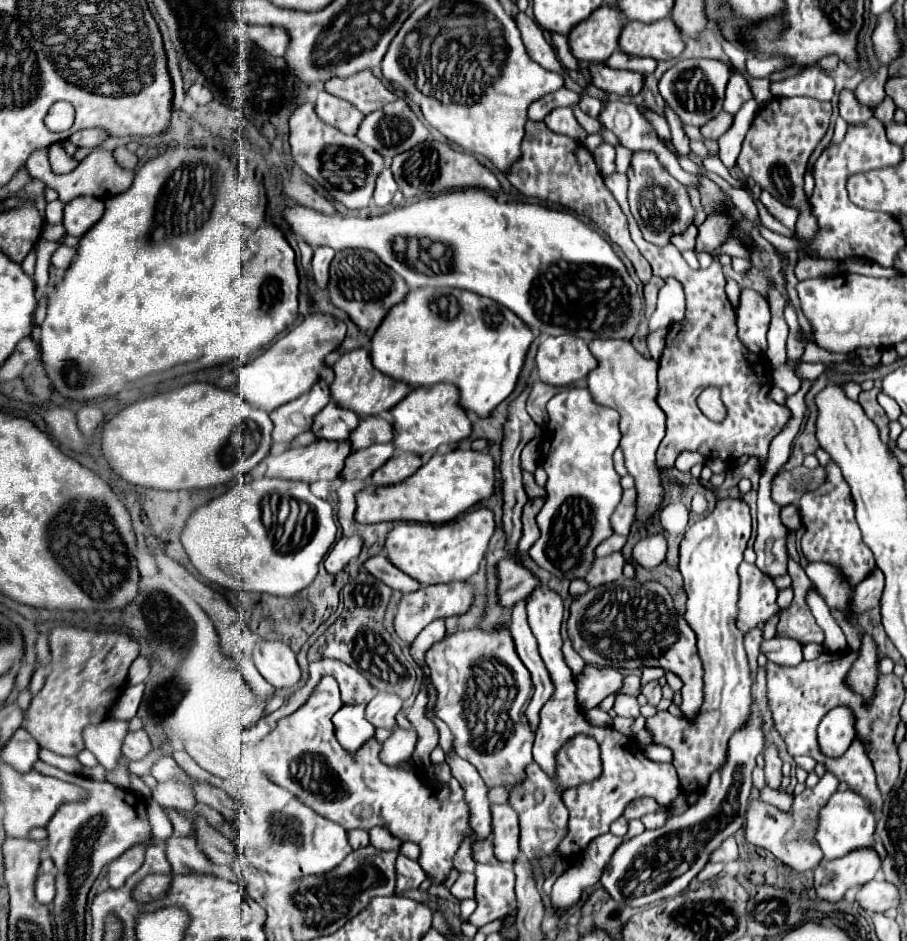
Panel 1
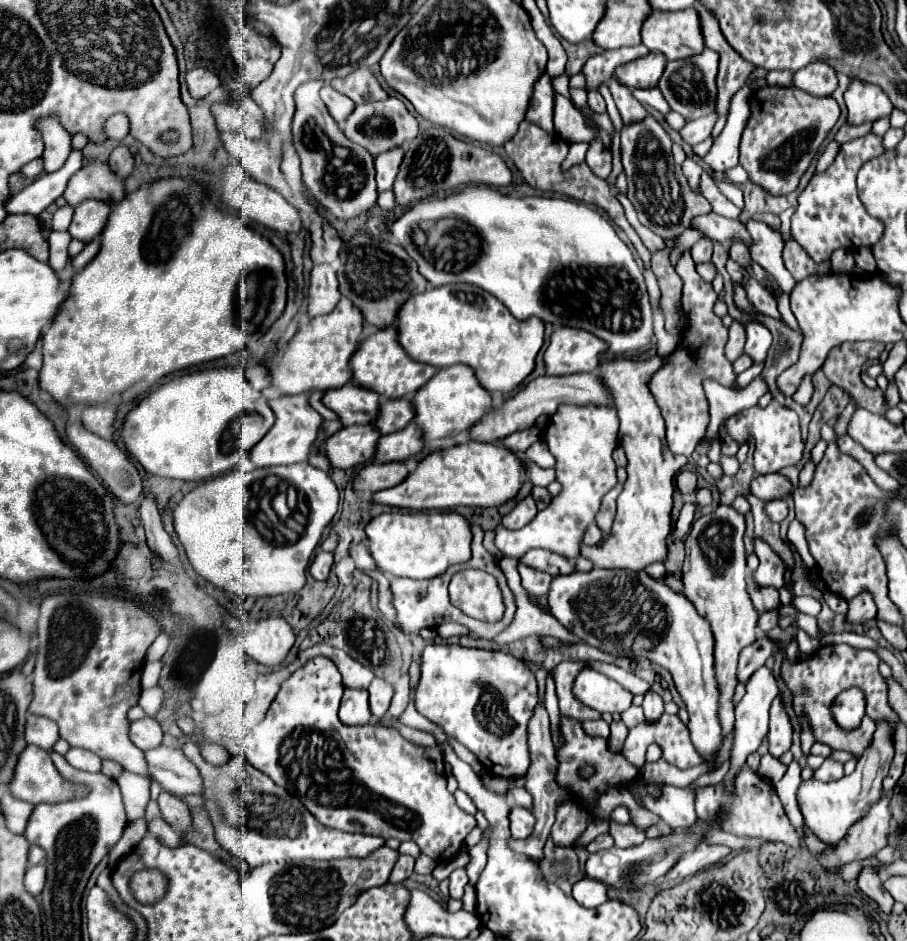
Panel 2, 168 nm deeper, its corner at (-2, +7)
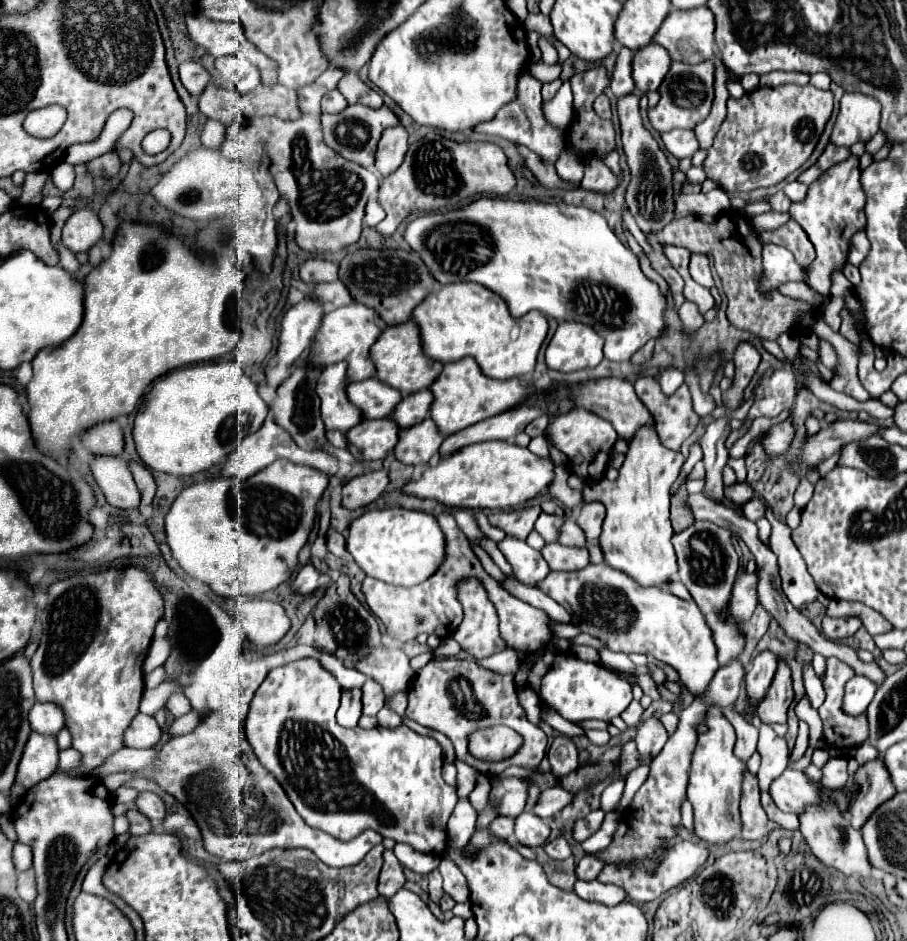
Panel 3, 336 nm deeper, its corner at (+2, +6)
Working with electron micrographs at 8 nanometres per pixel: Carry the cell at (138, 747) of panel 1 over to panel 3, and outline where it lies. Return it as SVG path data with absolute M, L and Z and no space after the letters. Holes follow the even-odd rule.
M136 714L132 724L124 734L124 744L132 748L154 748L162 736L160 726L152 716Z

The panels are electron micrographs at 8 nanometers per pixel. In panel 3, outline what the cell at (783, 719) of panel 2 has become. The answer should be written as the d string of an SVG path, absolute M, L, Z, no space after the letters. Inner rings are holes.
M778 660L778 670L772 680L772 688L768 690L768 696L758 706L758 716L764 724L786 724L786 712L794 698L792 692L792 680L790 680L790 668Z

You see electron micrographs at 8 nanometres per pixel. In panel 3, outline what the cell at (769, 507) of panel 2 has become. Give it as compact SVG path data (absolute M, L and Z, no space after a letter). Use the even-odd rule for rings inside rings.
M760 498L748 500L742 508L744 508L744 516L748 520L752 520L752 522L756 522L756 520L760 520L760 518L766 516L766 506L764 506L764 502Z

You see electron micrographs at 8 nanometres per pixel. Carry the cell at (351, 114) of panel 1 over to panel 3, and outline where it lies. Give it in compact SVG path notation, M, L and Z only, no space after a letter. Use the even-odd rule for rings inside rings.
M332 90L332 92L328 92L322 98L322 112L326 112L326 114L338 114L346 106L348 106L348 102L346 102L346 98L338 90Z

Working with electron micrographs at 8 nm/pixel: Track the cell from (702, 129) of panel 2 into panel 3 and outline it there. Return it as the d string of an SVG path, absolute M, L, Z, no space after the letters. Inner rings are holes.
M670 130L662 134L662 142L666 150L680 160L686 156L694 156L694 152L698 150L698 140L694 130Z

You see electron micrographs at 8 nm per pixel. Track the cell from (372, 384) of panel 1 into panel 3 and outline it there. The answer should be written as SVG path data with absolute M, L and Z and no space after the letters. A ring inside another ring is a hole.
M408 320L404 324L394 324L394 326L386 326L376 344L372 346L370 352L370 360L376 366L376 378L388 386L392 386L394 390L398 390L400 394L414 394L418 390L424 390L432 384L432 380L436 380L436 376L442 372L442 364L440 362L432 362L422 354L420 348L420 336L418 336L418 326L414 320ZM432 366L434 366L434 376L432 376Z

